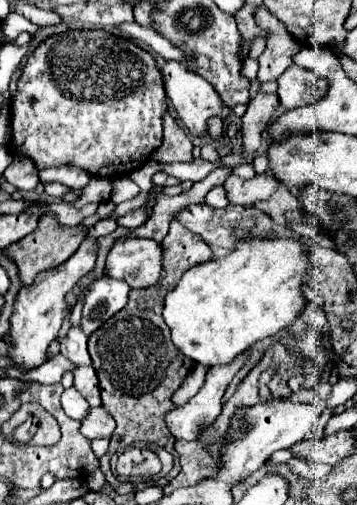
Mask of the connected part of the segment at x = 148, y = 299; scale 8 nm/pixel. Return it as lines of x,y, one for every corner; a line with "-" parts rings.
177,220
171,222
171,230
163,240
165,258
161,280
143,290
131,290
127,306
107,320
93,336
89,338
89,354
93,358
95,372
99,376
103,408
115,418
117,428
111,436
107,454
99,460
101,470
109,486
117,488
117,478
109,468
109,458
117,448
127,446
129,442
149,442
155,444
163,438
169,438
169,428
165,424
165,412
171,412
175,404
171,402
177,388
185,382
187,374
195,366
193,360
181,356
179,348
169,338
169,326
165,324
161,310
167,292
181,280
183,272
211,260
211,248
191,230
181,226

